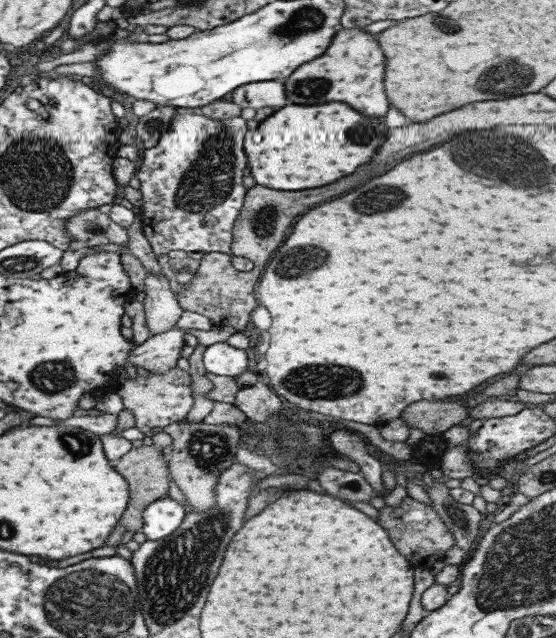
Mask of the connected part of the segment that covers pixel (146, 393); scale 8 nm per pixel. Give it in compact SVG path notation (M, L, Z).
M176 367L164 374L148 373L146 377L136 374L134 379L119 379L114 393L122 398L122 409L130 410L134 416L135 427L144 434L153 427L162 429L185 420L184 416L192 408L193 402L190 382L189 374Z

